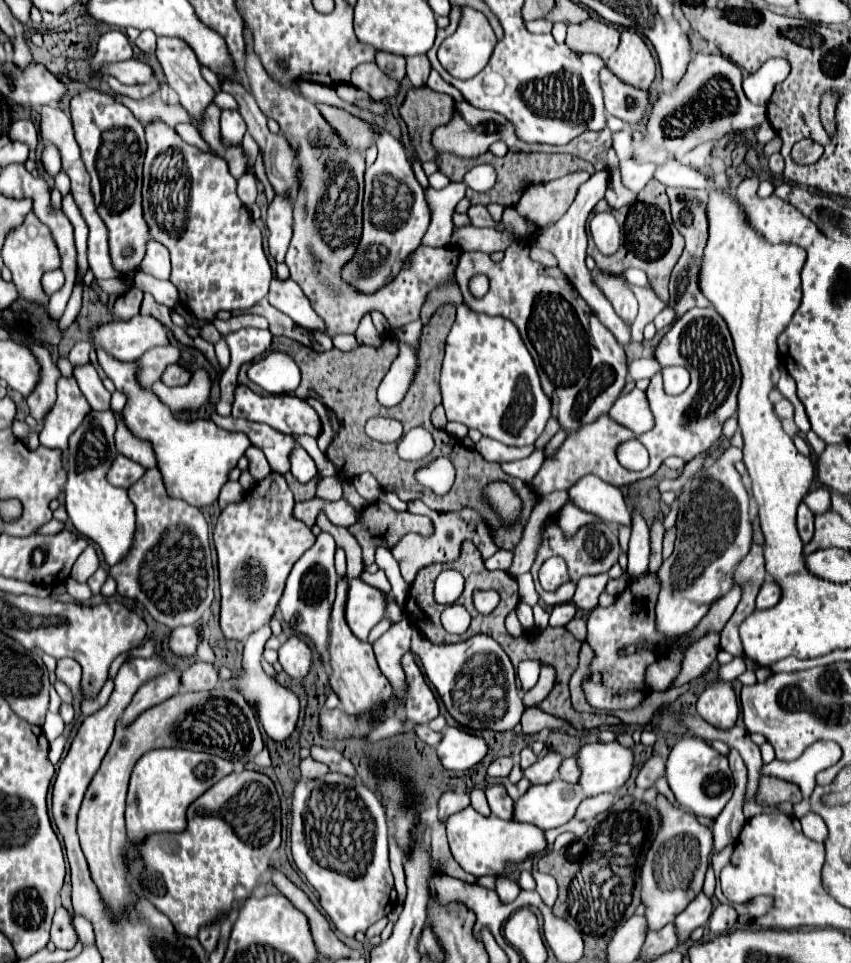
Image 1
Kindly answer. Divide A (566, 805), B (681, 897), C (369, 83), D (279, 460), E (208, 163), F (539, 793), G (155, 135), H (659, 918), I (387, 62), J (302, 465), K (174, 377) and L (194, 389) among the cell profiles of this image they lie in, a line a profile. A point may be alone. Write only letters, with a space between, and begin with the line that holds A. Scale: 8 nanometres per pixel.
A F
B H
C
D
E G
I
J
K
L

